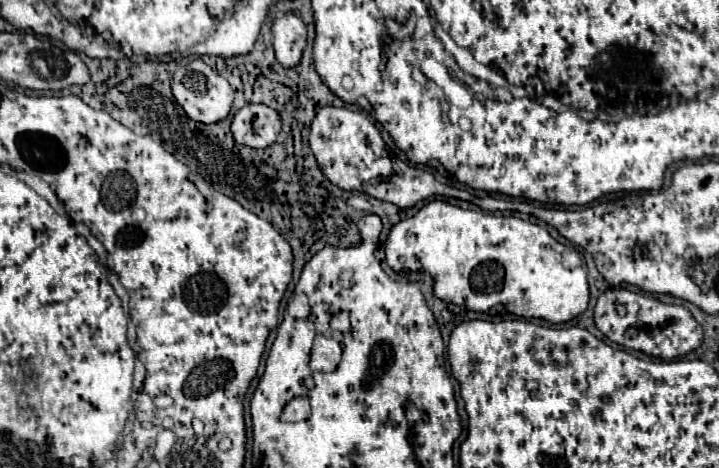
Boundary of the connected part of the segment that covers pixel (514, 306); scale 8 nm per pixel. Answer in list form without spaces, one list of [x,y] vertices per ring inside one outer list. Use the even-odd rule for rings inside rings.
[[[433,200],[425,204],[415,216],[395,224],[385,242],[387,264],[393,270],[425,270],[435,278],[435,296],[465,306],[473,312],[489,312],[497,304],[507,304],[515,316],[523,318],[543,318],[551,324],[561,324],[573,320],[575,316],[587,310],[589,286],[587,286],[587,268],[577,266],[567,270],[563,266],[565,246],[559,244],[551,234],[533,224],[515,216],[493,216],[487,212],[463,210],[443,200]]]

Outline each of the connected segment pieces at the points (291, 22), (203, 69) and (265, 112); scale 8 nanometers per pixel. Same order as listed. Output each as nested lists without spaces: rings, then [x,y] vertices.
[[[285,12],[283,16],[277,16],[273,20],[271,32],[277,62],[285,68],[299,64],[301,54],[307,46],[307,26],[303,24],[303,20],[293,12]]]
[[[201,58],[191,60],[187,66],[183,66],[175,72],[171,92],[173,92],[175,100],[183,106],[187,116],[191,120],[203,122],[203,124],[213,124],[213,122],[223,120],[229,114],[231,102],[233,102],[233,90],[229,86],[229,82],[223,76],[219,76],[211,66],[207,66]]]
[[[263,104],[243,106],[231,122],[231,134],[235,142],[249,148],[271,146],[279,130],[281,130],[279,114],[273,108],[267,108]]]

